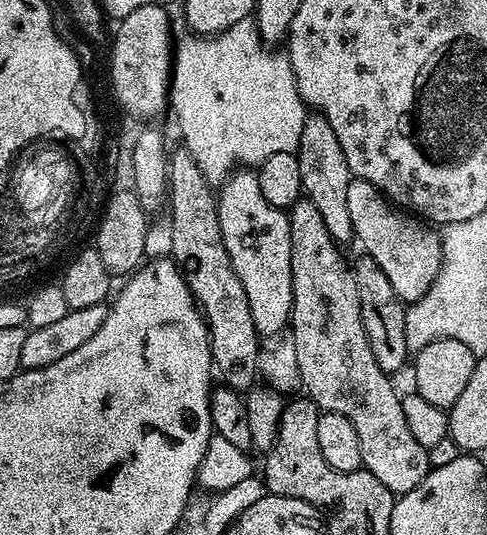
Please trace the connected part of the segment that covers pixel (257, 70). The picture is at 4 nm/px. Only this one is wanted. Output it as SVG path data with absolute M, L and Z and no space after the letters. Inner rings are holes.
M254 18L237 21L237 25L217 35L191 33L188 36L180 43L178 40L173 51L169 107L172 112L175 110L175 119L183 134L182 144L193 153L193 161L197 161L203 176L211 184L219 185L236 169L258 168L259 164L273 157L273 153L298 152L301 129L309 111L299 95L290 59L265 46Z

